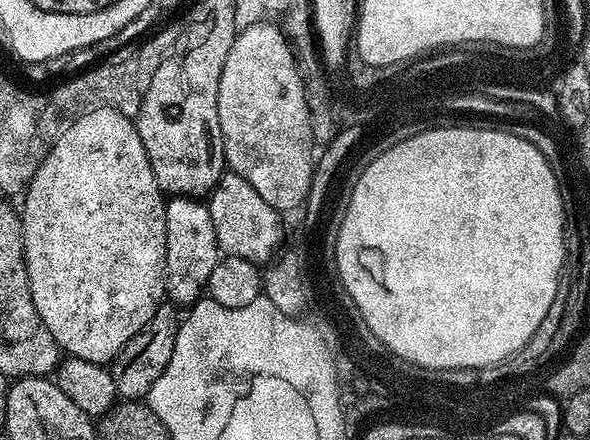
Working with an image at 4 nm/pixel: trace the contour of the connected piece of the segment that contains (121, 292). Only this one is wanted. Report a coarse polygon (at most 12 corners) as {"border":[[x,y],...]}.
{"border":[[86,111],[22,196],[33,305],[110,364],[164,306],[134,122]]}

